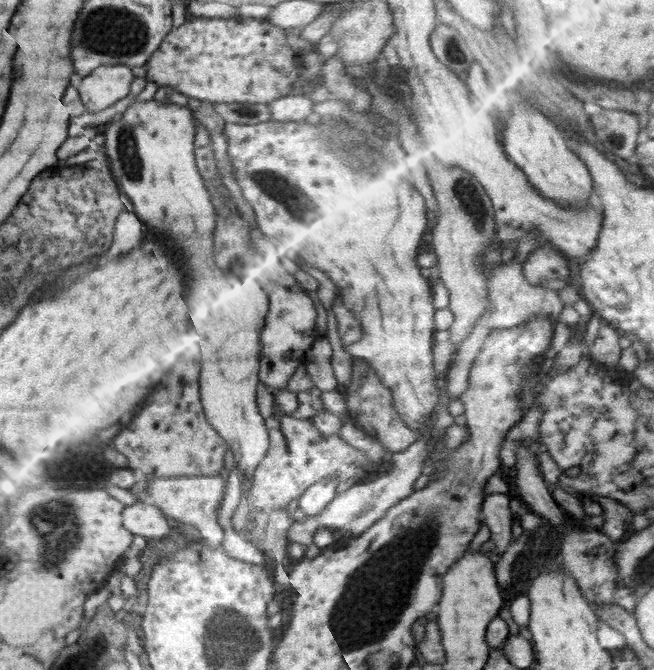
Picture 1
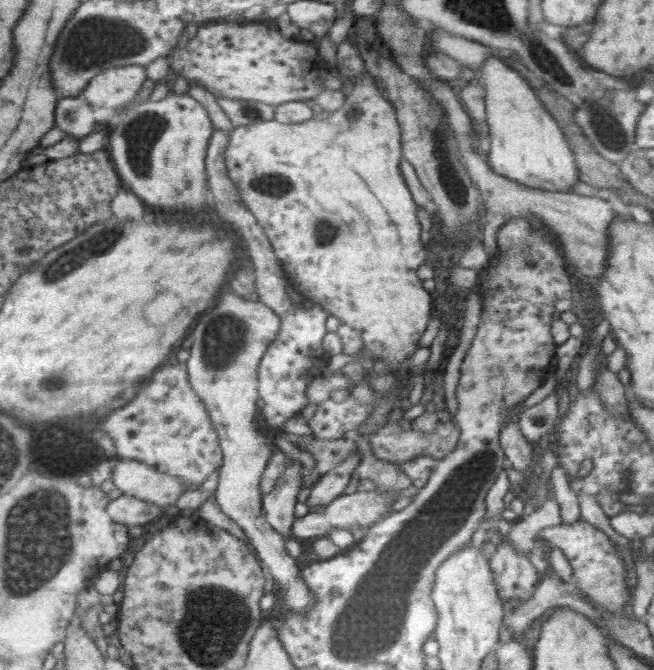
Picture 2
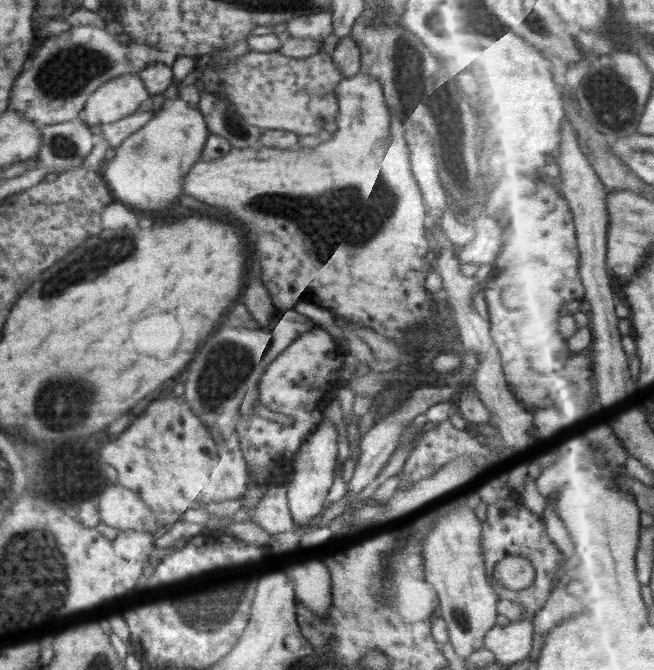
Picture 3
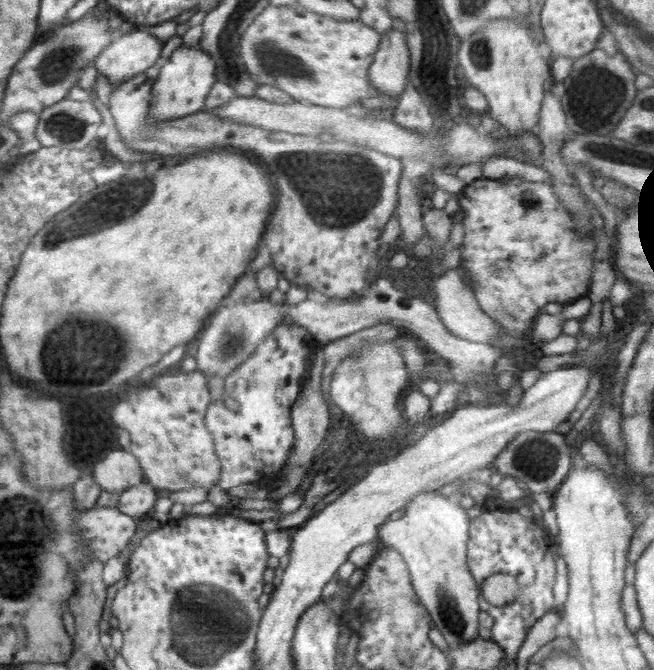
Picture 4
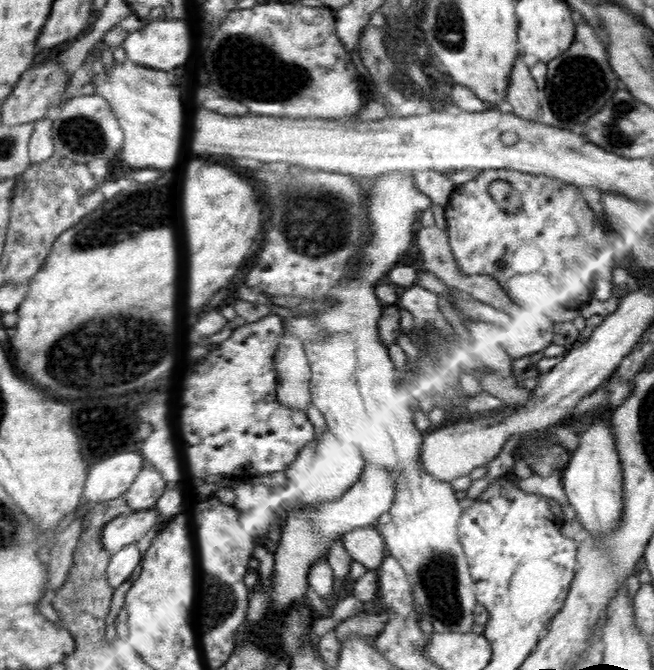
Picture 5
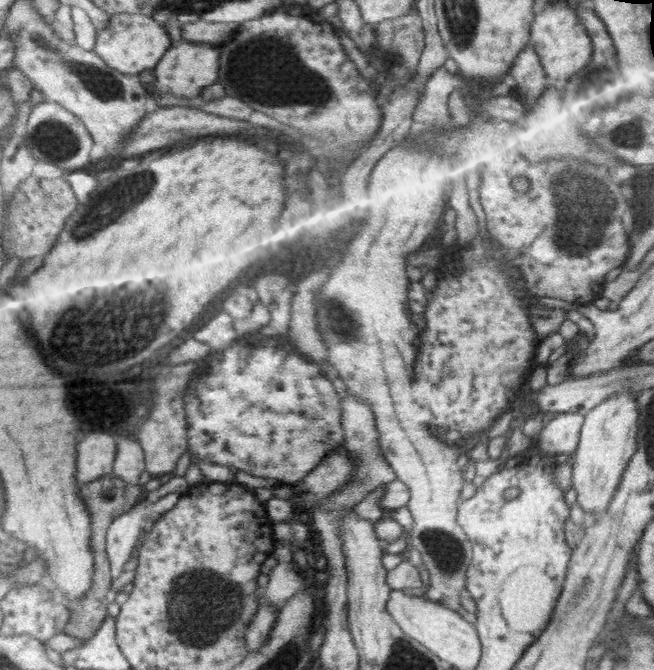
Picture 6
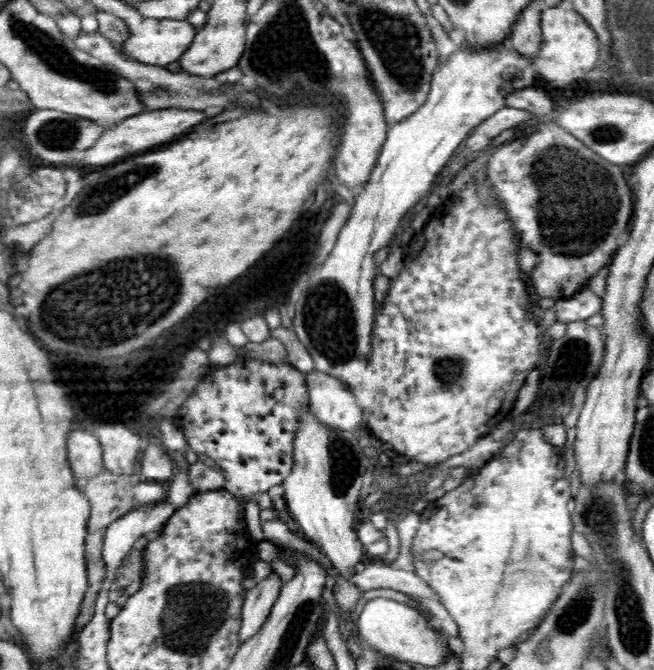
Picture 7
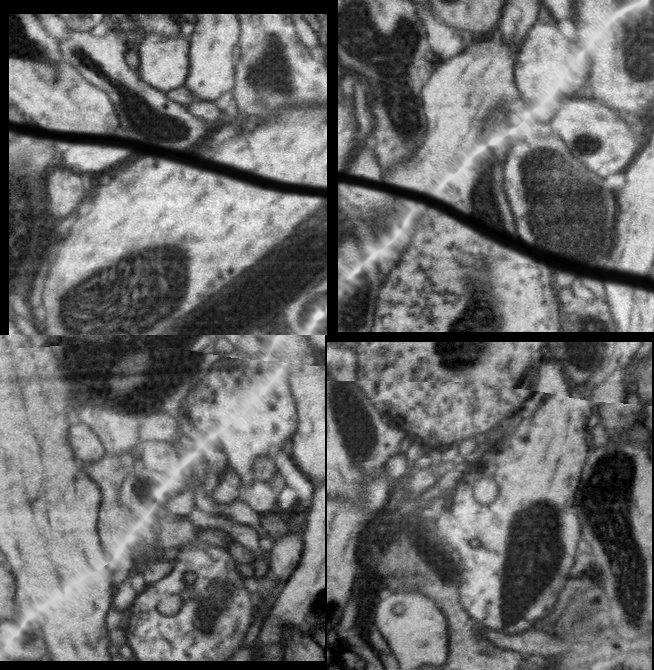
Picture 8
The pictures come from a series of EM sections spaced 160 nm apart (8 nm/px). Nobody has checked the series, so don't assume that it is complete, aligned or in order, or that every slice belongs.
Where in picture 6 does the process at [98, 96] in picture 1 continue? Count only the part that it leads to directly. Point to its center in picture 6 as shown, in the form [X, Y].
[135, 42]

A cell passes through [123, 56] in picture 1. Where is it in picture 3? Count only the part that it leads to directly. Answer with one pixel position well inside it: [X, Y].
[66, 71]

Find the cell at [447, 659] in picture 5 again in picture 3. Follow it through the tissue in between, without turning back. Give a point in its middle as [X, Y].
[511, 644]

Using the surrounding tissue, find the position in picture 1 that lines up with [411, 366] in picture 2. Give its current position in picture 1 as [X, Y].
[411, 358]

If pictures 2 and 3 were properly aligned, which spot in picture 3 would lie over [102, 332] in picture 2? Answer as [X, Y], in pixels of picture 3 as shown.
[98, 361]

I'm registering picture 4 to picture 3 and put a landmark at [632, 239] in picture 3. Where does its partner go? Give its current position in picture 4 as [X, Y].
[624, 241]

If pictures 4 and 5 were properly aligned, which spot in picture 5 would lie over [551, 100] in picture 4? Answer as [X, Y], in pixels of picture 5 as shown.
[530, 98]

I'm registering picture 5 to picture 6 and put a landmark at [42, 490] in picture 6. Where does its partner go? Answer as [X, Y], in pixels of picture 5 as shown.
[48, 511]

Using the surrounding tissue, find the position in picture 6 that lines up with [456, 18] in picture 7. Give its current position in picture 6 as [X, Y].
[456, 33]

